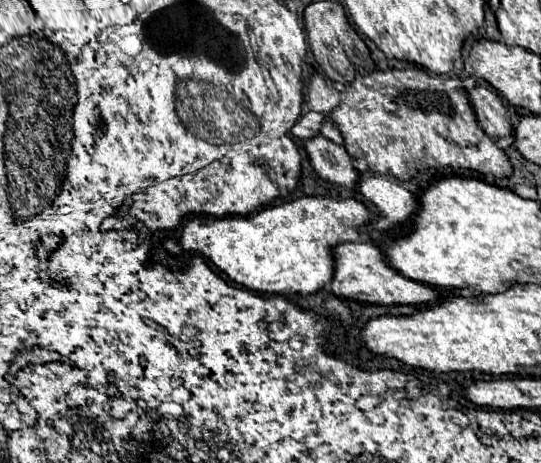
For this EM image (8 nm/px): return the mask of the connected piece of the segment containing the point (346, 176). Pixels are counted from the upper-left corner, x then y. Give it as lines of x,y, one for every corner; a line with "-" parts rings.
316,135
306,143
306,151
312,167
324,181
330,181
348,189
358,187
360,173
354,169
352,157
344,149
344,145
336,145
326,137

